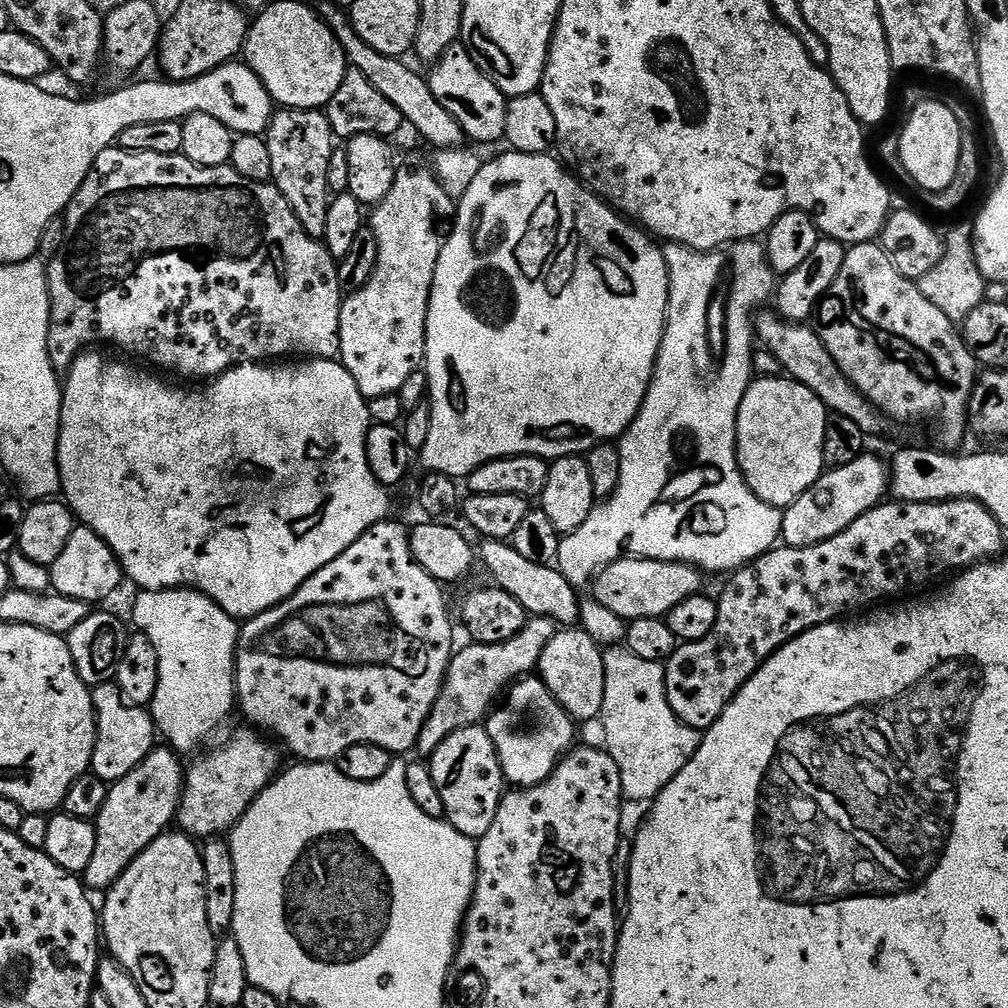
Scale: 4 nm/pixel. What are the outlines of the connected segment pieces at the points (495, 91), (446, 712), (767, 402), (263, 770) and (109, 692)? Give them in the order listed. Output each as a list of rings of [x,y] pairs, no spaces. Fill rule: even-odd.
[[[463,43],[450,45],[431,68],[432,73],[426,76],[428,88],[436,101],[456,120],[465,137],[469,141],[477,140],[480,144],[503,141],[508,100],[500,87],[474,62],[472,53]]]
[[[538,616],[529,619],[524,629],[506,642],[497,644],[472,642],[469,643],[469,648],[464,648],[461,652],[459,649],[448,663],[444,685],[422,726],[415,751],[424,755],[421,757],[431,757],[447,736],[454,734],[460,728],[479,725],[493,711],[501,693],[513,682],[527,677],[531,673],[528,671],[531,668],[533,671],[539,665],[540,655],[546,642],[554,638],[557,631],[558,625],[555,620]]]
[[[756,378],[749,384],[736,415],[736,462],[758,499],[785,509],[826,471],[824,435],[830,427],[826,405],[791,378]]]
[[[247,731],[234,733],[225,744],[218,745],[213,752],[206,753],[201,760],[187,765],[180,804],[174,819],[179,831],[185,836],[223,837],[225,833],[236,827],[236,823],[258,798],[260,791],[267,788],[277,775],[281,767],[279,766],[281,753],[275,747],[272,749],[259,731]]]
[[[108,682],[108,684],[98,685],[97,688],[93,687],[91,694],[92,711],[96,720],[96,740],[92,743],[90,772],[99,780],[115,782],[121,780],[130,770],[134,770],[152,752],[158,740],[156,725],[152,723],[151,715],[144,708],[136,708],[121,698],[115,683]]]

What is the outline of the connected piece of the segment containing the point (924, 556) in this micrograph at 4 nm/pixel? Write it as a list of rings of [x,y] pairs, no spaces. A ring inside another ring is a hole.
[[[945,500],[943,504],[888,503],[881,503],[871,514],[846,526],[842,534],[826,538],[826,542],[805,548],[777,546],[727,577],[728,585],[716,600],[714,630],[701,640],[681,643],[664,664],[666,698],[679,720],[697,730],[708,729],[765,660],[807,628],[831,624],[849,614],[871,609],[887,601],[884,600],[887,596],[903,597],[907,588],[959,573],[973,564],[999,557],[1005,551],[1005,529],[976,500]]]

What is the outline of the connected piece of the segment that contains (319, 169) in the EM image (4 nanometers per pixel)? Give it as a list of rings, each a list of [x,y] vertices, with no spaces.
[[[284,108],[273,115],[266,133],[270,150],[271,183],[290,202],[306,234],[320,238],[326,228],[330,203],[328,171],[334,159],[334,137],[327,115],[311,108]]]

